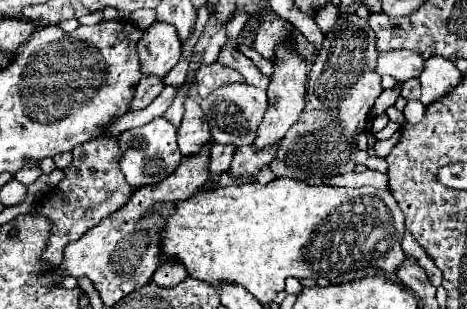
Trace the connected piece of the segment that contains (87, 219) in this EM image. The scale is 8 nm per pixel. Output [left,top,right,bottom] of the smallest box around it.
[33,137,133,267]

